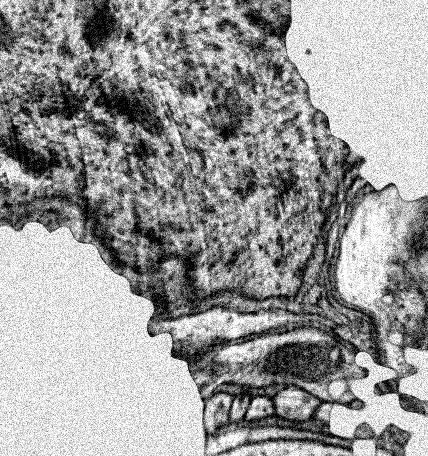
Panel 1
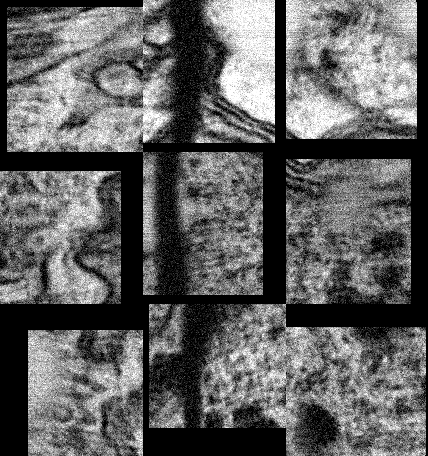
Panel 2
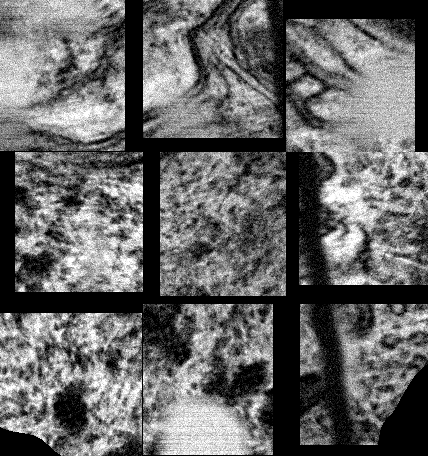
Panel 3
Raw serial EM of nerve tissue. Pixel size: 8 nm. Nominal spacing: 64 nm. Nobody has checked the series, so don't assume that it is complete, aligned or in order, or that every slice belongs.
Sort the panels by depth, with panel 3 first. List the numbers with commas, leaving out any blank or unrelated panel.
3, 2, 1

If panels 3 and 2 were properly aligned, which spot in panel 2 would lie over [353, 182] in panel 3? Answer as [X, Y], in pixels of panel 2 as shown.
[79, 198]

